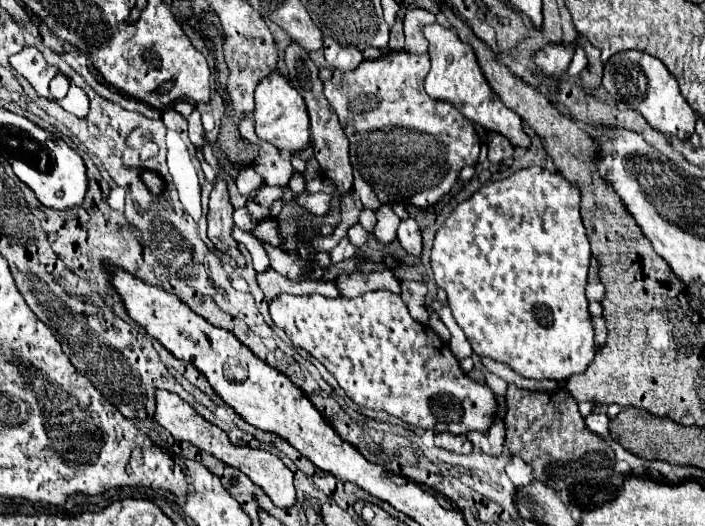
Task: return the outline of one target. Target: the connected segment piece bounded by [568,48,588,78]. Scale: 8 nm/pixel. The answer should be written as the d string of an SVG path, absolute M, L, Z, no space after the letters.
M576 48L576 54L574 54L574 60L572 60L572 68L568 68L568 78L574 78L578 76L584 68L586 68L588 60L586 60L586 54L582 48Z

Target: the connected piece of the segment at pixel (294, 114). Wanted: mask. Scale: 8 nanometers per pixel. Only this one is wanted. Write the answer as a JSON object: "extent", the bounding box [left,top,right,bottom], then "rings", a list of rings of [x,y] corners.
{"extent":[254,72,310,152],"rings":[[[270,72],[256,88],[256,108],[254,108],[254,124],[258,138],[270,142],[278,150],[300,152],[310,144],[310,126],[308,126],[308,110],[304,98],[292,88],[292,84],[278,72]]]}

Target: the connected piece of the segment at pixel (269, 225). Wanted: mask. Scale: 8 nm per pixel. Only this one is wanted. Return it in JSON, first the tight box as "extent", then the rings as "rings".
{"extent":[252,220,280,246],"rings":[[[260,220],[258,226],[252,230],[260,240],[272,244],[272,246],[280,246],[280,236],[278,236],[278,230],[276,230],[276,222],[274,220]]]}

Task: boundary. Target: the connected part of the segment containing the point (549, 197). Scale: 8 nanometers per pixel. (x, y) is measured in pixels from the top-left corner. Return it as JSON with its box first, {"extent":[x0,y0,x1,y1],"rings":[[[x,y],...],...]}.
{"extent":[432,168,596,380],"rings":[[[526,168],[518,170],[506,180],[484,184],[478,192],[474,192],[468,200],[460,202],[448,216],[448,220],[438,228],[434,246],[432,246],[432,272],[434,280],[440,288],[448,294],[448,306],[454,314],[456,324],[464,330],[468,342],[472,344],[472,350],[480,358],[492,358],[498,362],[508,364],[514,372],[518,372],[524,378],[534,380],[568,380],[572,374],[580,374],[588,368],[588,364],[594,360],[596,346],[594,346],[594,324],[592,314],[588,310],[588,298],[586,298],[586,286],[588,286],[588,268],[590,268],[590,242],[584,232],[584,224],[580,218],[580,190],[574,182],[568,182],[560,172],[552,174],[544,168]]]}

